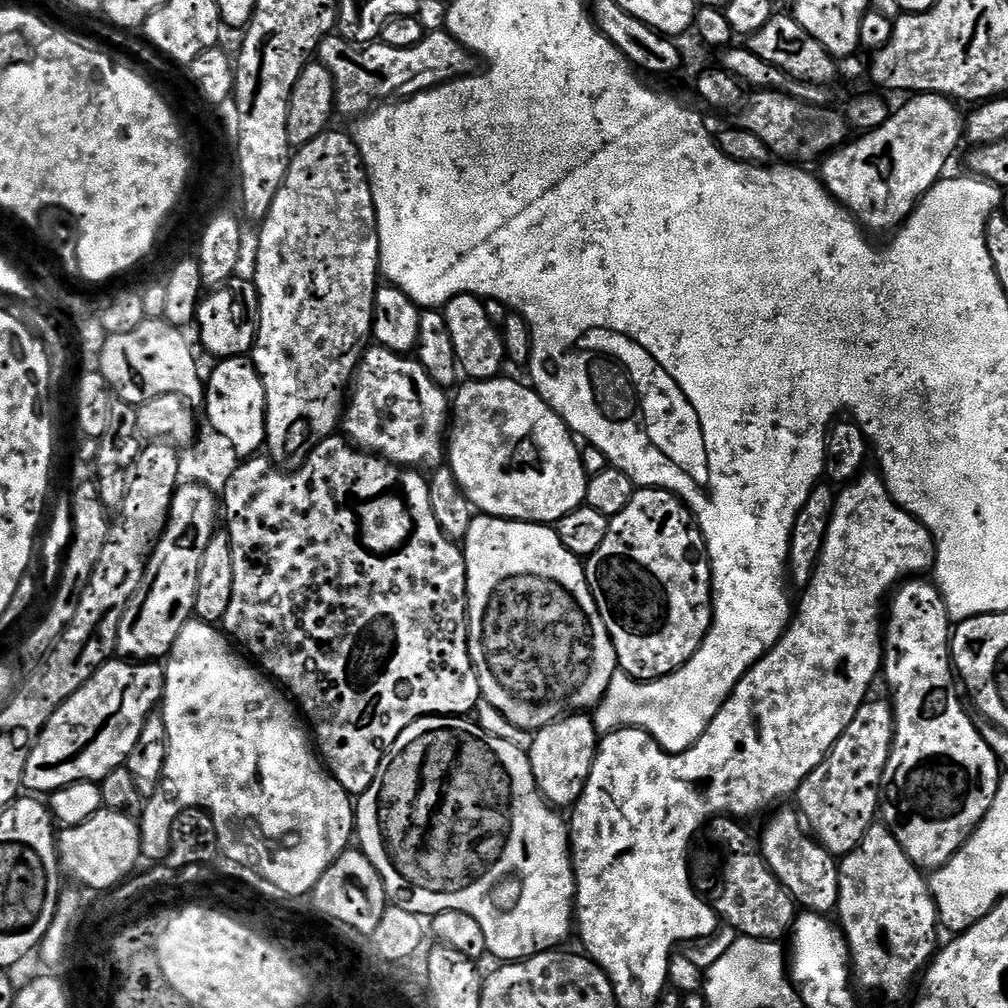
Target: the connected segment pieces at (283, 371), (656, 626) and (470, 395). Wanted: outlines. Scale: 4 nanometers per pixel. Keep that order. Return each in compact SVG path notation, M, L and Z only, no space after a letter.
M327 130L314 138L299 150L288 161L288 173L270 206L268 216L259 225L260 241L256 244L256 276L254 283L260 299L260 321L256 345L250 353L250 359L255 364L262 378L262 386L266 390L266 452L277 468L295 470L304 465L304 459L312 453L328 436L337 431L346 407L346 389L353 383L360 359L372 340L372 315L376 305L376 289L380 271L380 243L378 242L378 222L374 210L372 187L364 169L364 163L357 150L355 139L348 133Z
M662 488L636 490L626 508L609 519L606 539L602 541L602 546L598 546L598 550L594 550L592 556L587 557L584 573L590 586L590 594L594 594L598 614L602 614L602 622L606 622L606 630L614 642L619 671L634 677L635 680L660 680L663 676L678 671L695 654L700 643L706 638L708 628L712 625L712 567L708 561L708 547L704 545L704 535L700 533L700 526L692 515L692 509L675 492L666 492Z
M504 379L468 380L459 385L450 408L446 464L452 468L458 486L477 513L501 516L504 520L555 525L557 520L570 514L570 510L581 507L587 498L590 477L584 472L581 445L564 425L564 419L539 396L535 388L527 383Z

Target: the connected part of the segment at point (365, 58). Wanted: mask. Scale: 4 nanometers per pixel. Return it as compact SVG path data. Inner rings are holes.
M446 30L425 31L422 42L418 42L418 46L406 46L406 50L379 42L351 44L343 38L337 41L336 66L334 65L334 112L337 117L340 115L359 118L377 102L392 102L397 98L428 92L431 88L437 88L439 84L448 84L452 80L473 75L478 68L478 60L474 53L462 46L462 42L458 42Z

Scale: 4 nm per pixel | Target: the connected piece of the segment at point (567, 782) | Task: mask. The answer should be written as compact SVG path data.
M564 714L533 735L532 746L527 749L530 766L534 770L536 785L545 800L557 810L568 810L576 805L590 770L594 766L598 743L598 724L588 714Z

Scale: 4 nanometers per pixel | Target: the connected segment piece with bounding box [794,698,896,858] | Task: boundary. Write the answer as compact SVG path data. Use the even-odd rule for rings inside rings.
M869 699L854 714L854 722L846 726L842 738L834 742L823 764L818 765L814 771L800 783L794 800L798 802L798 811L806 821L811 835L820 841L828 852L837 858L843 858L858 846L858 842L866 834L866 830L877 819L882 808L882 785L886 762L892 753L892 736L896 732L896 713L893 705L887 699Z

